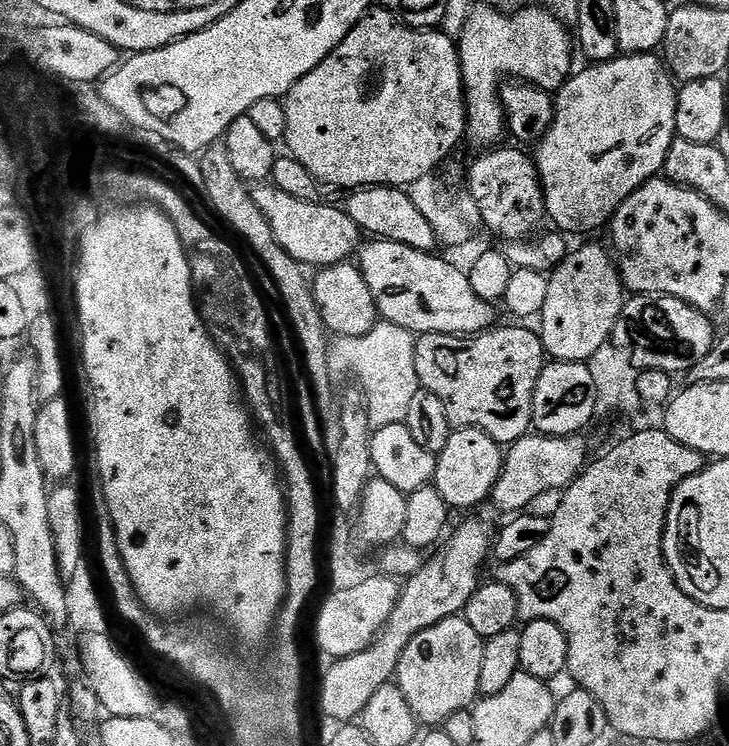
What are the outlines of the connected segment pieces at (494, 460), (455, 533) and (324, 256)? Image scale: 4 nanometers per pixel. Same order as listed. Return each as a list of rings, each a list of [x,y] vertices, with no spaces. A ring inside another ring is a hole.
[[[457,427],[436,457],[434,486],[449,509],[472,508],[491,497],[503,464],[504,452],[494,438],[487,436],[481,428]]]
[[[464,520],[460,525],[451,529],[450,535],[439,545],[438,550],[431,553],[432,556],[421,563],[417,572],[403,581],[400,589],[400,597],[386,622],[386,626],[376,637],[376,640],[366,651],[358,654],[350,654],[341,660],[333,659],[332,664],[324,672],[324,681],[320,684],[320,708],[332,720],[336,722],[352,722],[359,717],[360,712],[370,702],[370,698],[382,686],[386,686],[396,675],[396,667],[402,658],[402,650],[406,650],[409,642],[422,630],[434,626],[451,616],[463,613],[464,607],[470,602],[470,598],[476,593],[476,589],[482,583],[480,571],[484,568],[484,559],[489,559],[490,549],[494,539],[493,529],[488,529],[480,520]]]
[[[264,182],[251,189],[258,210],[270,222],[270,230],[274,230],[274,238],[278,238],[278,246],[290,254],[298,263],[312,270],[328,268],[332,264],[342,264],[348,256],[357,251],[362,244],[362,233],[358,225],[349,218],[343,207],[327,202],[301,202],[298,198],[290,198],[290,194],[272,187]],[[361,239],[361,240],[360,240]],[[312,267],[312,268],[311,268]]]

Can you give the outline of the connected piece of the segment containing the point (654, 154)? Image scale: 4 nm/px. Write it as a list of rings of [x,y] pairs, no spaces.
[[[646,52],[617,54],[612,60],[584,67],[588,68],[569,75],[555,93],[553,122],[534,148],[536,172],[544,191],[544,211],[547,219],[553,220],[557,224],[553,225],[564,234],[603,229],[618,206],[622,206],[638,186],[663,173],[666,154],[672,141],[677,139],[678,88],[659,55]]]

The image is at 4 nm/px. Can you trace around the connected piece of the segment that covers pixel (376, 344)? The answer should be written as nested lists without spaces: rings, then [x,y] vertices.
[[[378,322],[361,336],[341,336],[328,346],[328,367],[333,373],[349,372],[364,394],[368,407],[368,422],[373,429],[402,424],[410,401],[420,389],[420,379],[414,366],[416,336],[402,326]]]

